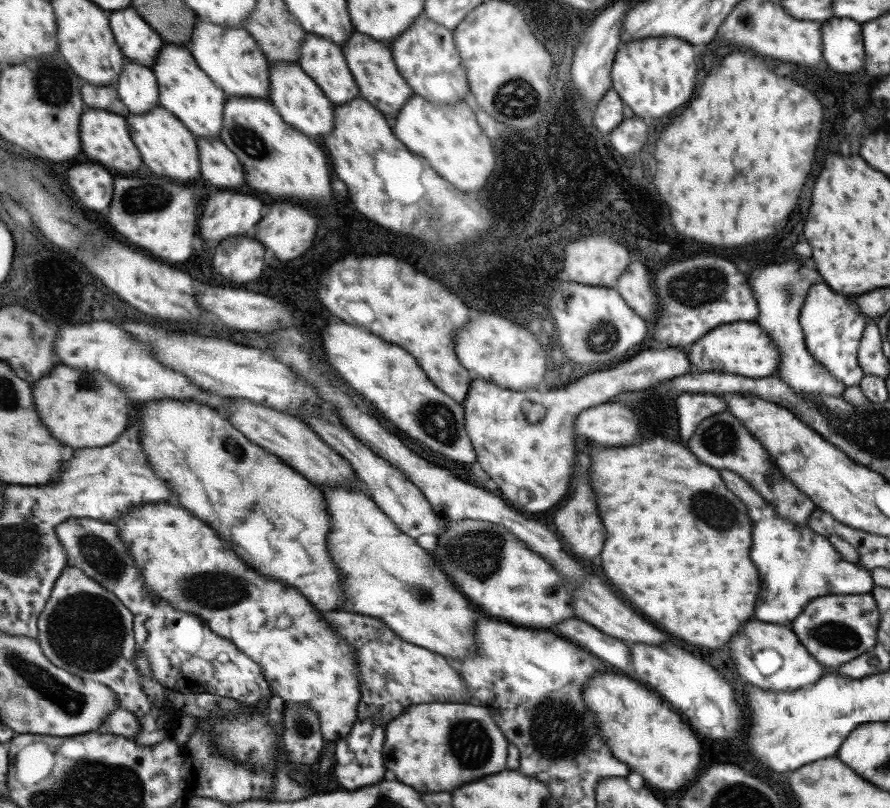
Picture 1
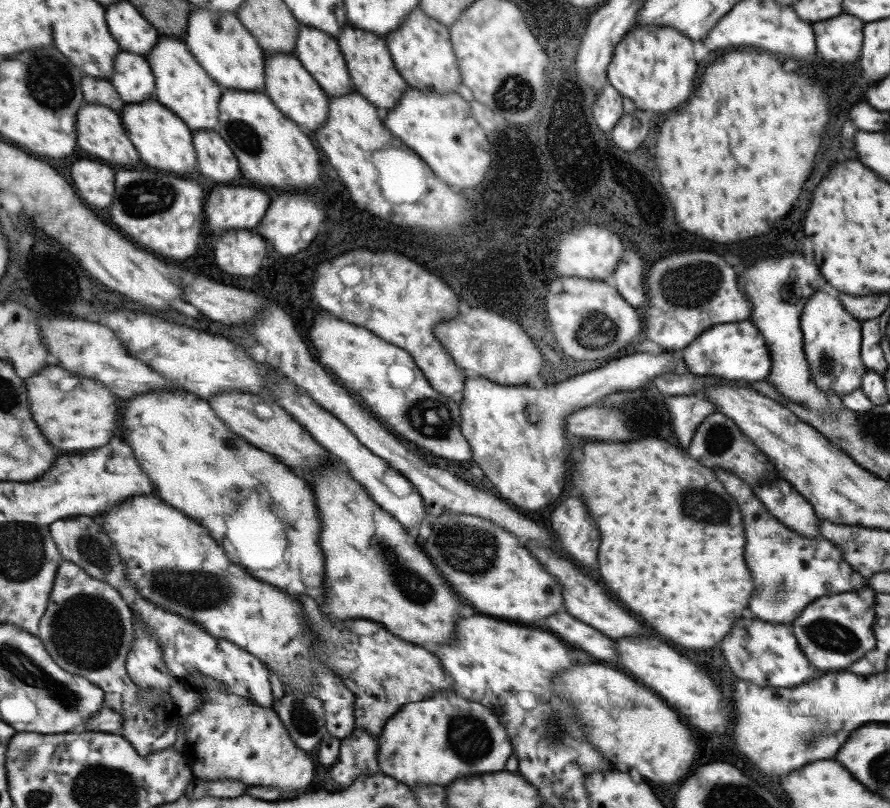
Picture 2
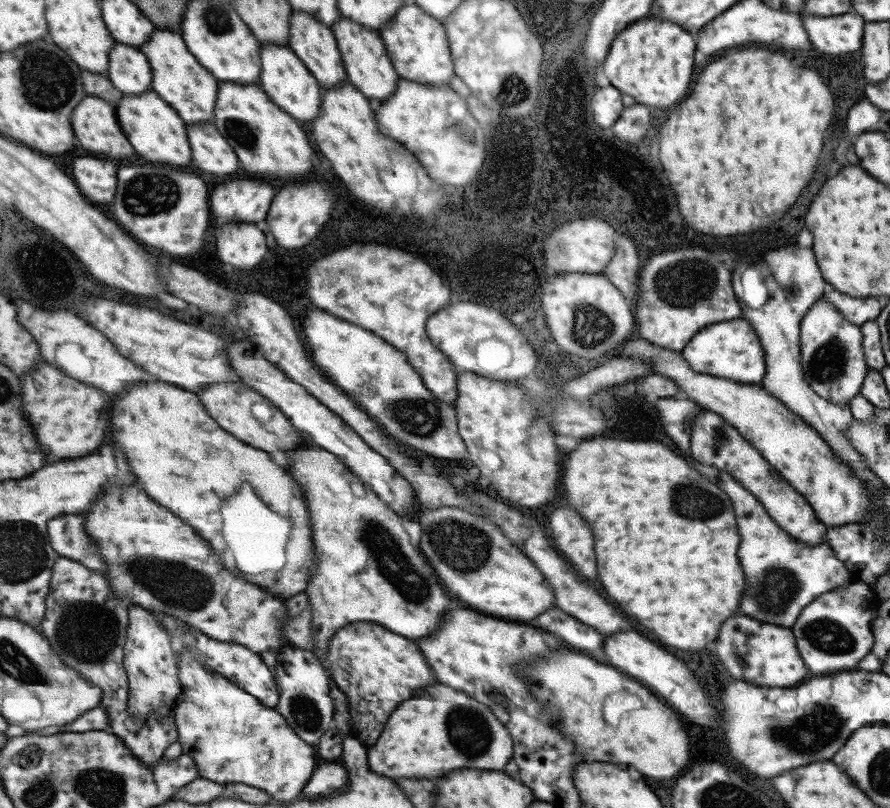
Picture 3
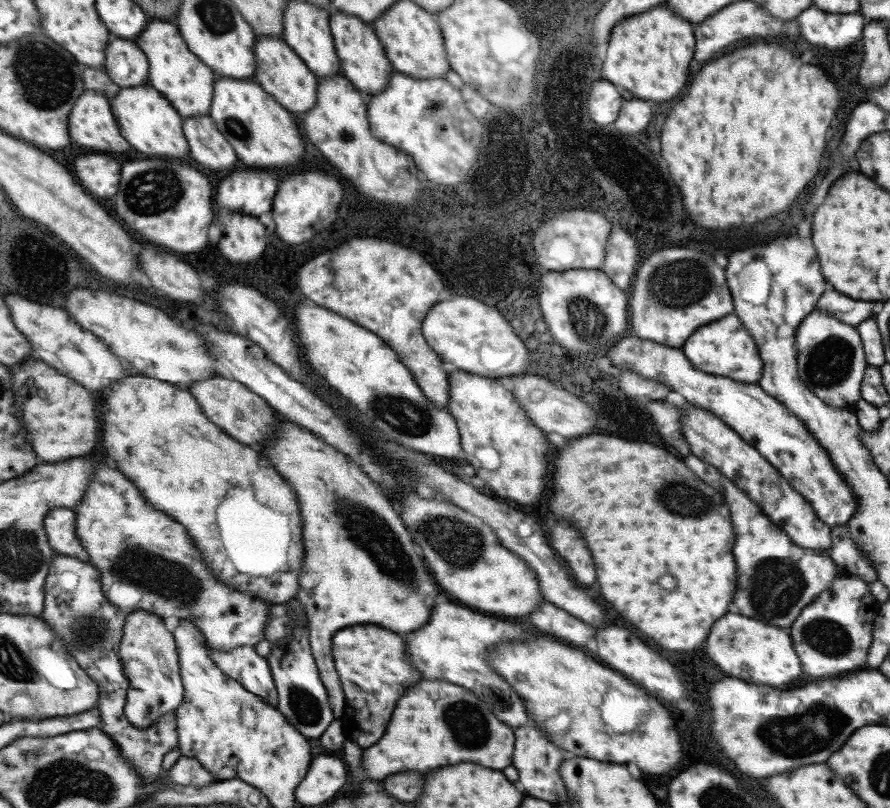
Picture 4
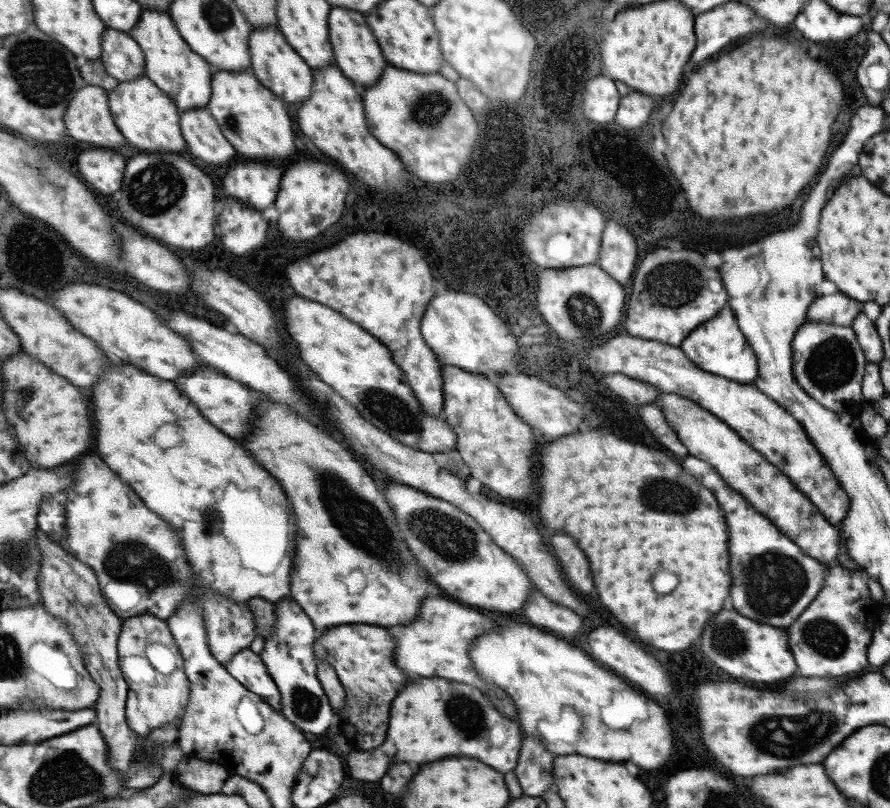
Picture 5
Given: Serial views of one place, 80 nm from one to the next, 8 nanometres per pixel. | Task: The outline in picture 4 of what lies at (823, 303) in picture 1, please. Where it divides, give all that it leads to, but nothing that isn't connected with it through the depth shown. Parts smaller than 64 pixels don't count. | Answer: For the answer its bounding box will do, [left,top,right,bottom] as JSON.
[794,308,867,408]

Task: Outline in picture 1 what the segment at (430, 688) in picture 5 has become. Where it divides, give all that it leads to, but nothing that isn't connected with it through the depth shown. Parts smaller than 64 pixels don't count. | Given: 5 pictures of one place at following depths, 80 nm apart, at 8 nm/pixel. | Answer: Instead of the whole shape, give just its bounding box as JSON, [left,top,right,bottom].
[385,702,508,792]

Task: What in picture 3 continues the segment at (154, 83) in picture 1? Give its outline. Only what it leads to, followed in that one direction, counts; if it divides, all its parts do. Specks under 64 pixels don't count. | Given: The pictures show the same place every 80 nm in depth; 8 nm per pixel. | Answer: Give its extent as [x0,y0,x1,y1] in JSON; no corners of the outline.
[107,42,153,96]

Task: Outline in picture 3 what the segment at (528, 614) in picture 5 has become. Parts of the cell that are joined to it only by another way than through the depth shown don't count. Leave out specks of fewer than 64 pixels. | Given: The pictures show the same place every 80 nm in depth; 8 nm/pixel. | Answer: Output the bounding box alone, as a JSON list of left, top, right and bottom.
[535,608,601,654]

